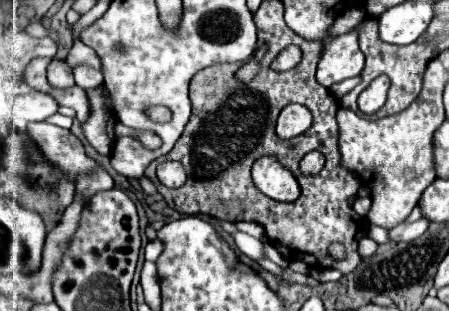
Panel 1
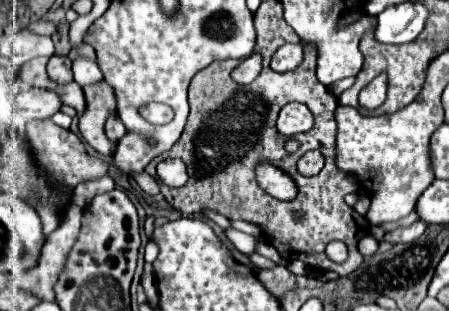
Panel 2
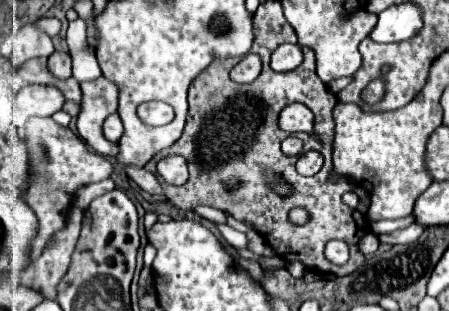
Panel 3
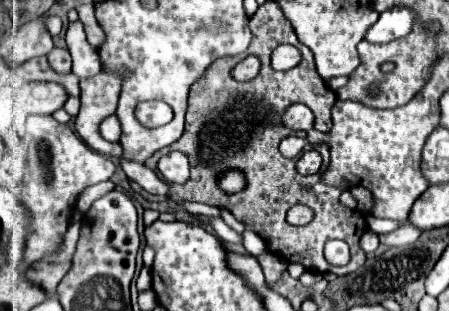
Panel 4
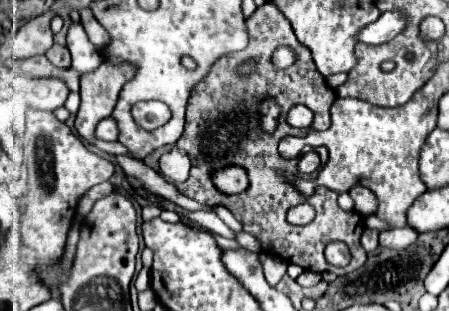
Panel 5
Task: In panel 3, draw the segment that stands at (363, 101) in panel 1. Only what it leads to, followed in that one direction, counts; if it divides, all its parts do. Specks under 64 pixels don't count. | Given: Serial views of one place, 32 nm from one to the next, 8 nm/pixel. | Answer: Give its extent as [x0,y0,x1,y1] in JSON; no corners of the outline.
[362,78,384,105]

